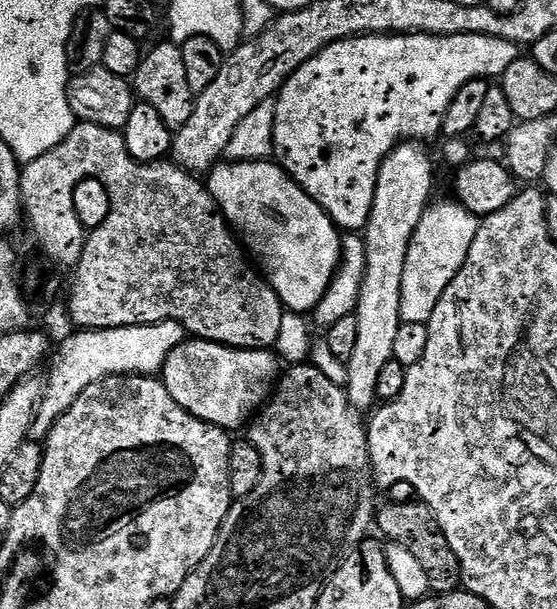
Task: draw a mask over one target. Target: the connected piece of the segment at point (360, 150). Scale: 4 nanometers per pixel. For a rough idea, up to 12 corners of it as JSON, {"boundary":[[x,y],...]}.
{"boundary":[[353,36],[287,78],[274,156],[339,229],[519,45]]}

